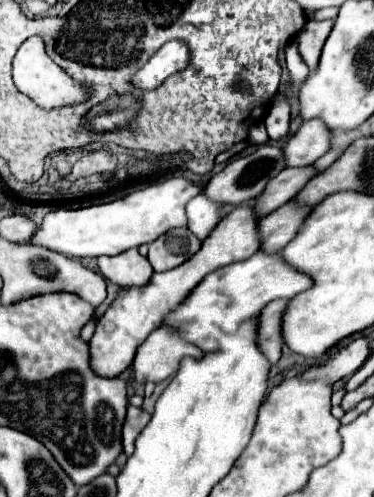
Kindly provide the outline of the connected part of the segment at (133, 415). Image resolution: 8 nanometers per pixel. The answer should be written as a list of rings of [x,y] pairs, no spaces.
[[[128,406],[128,416],[124,422],[124,430],[122,430],[122,446],[124,446],[126,456],[134,452],[134,442],[148,422],[150,422],[150,414],[144,408]]]

